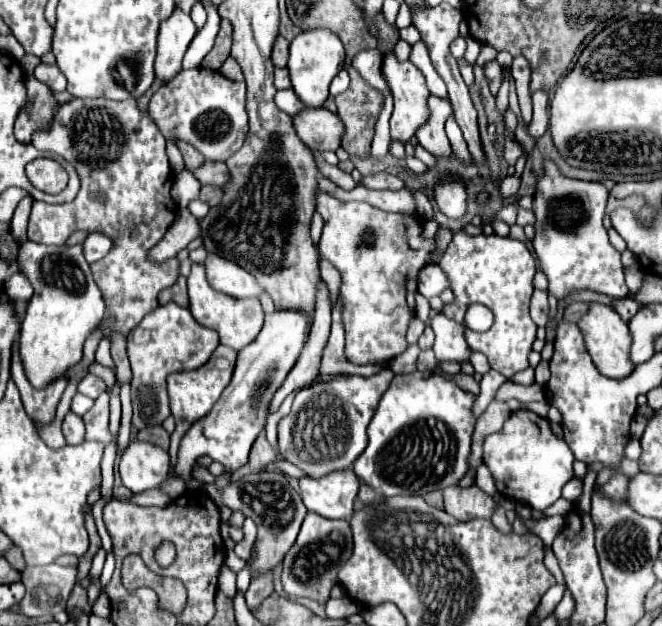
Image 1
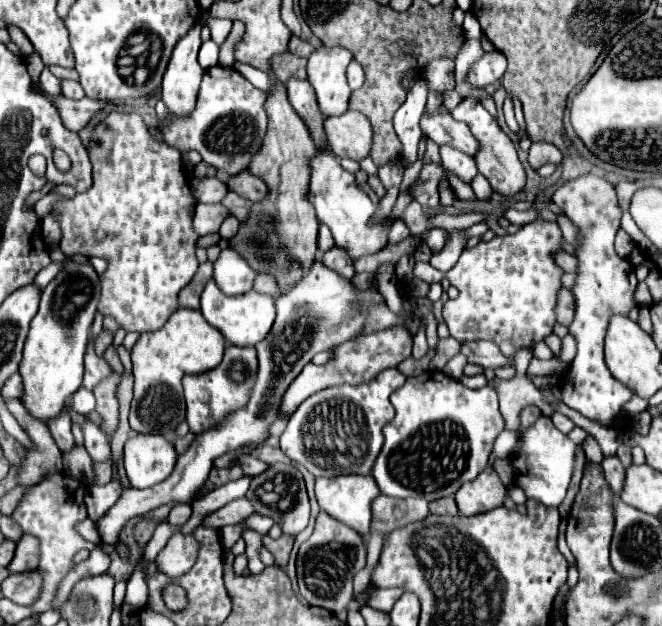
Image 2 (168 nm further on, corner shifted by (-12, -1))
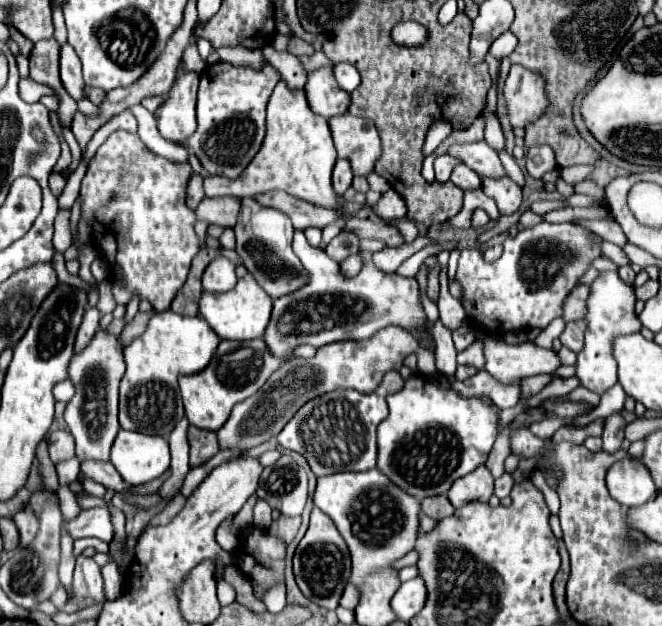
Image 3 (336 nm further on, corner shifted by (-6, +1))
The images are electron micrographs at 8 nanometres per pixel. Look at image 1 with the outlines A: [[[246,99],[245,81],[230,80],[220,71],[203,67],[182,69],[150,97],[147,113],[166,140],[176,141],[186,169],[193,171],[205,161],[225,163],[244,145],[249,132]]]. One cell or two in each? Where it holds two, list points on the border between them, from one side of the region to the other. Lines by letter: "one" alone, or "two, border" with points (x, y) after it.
A: two, border (176, 141), (185, 141), (205, 160)

